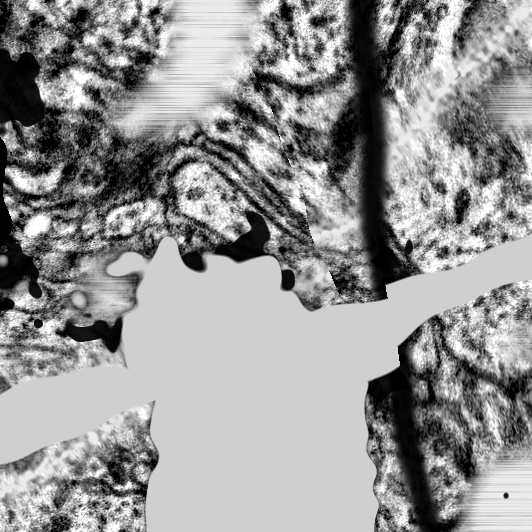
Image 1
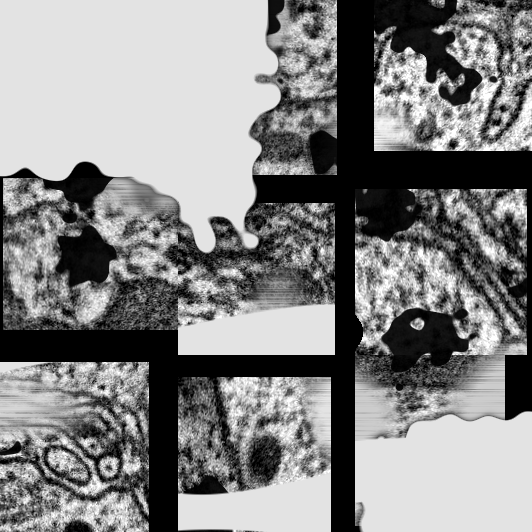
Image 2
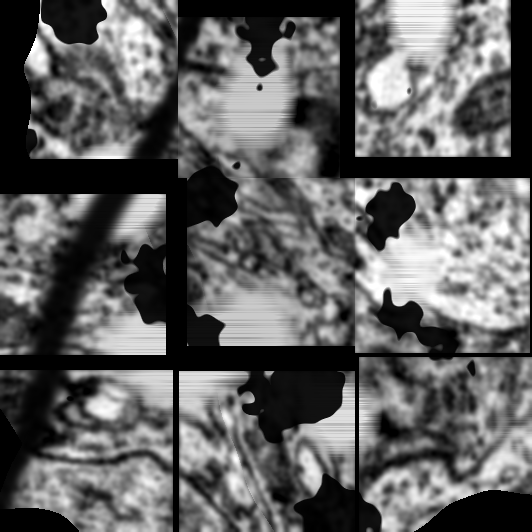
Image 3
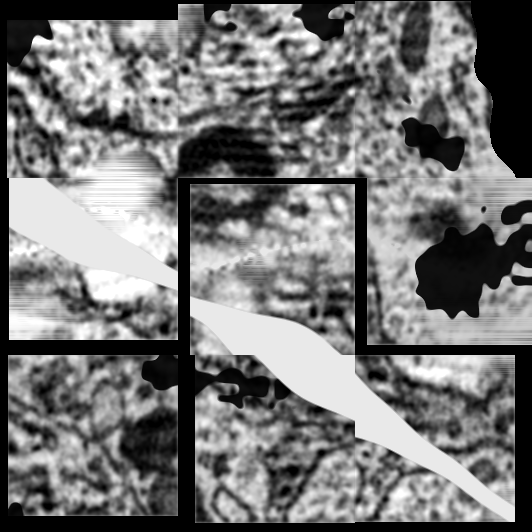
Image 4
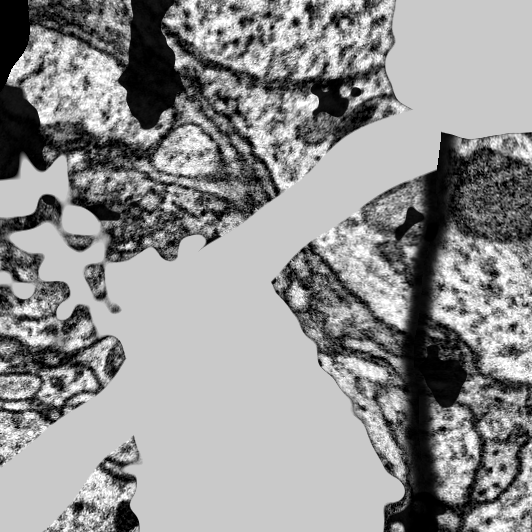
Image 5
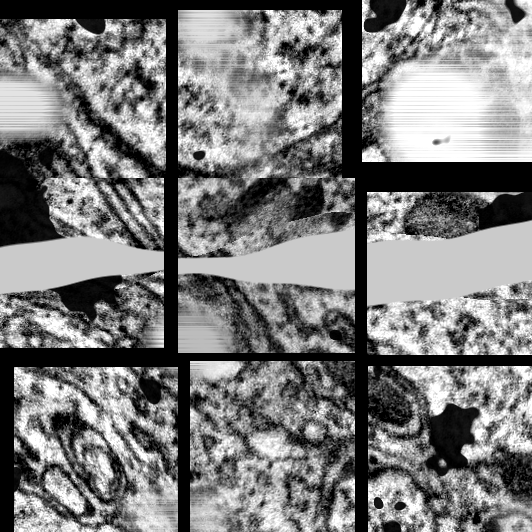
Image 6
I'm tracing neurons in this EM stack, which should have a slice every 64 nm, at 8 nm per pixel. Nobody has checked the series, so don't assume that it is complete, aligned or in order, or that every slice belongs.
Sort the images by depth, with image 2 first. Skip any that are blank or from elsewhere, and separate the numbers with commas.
2, 5, 6, 1, 3, 4

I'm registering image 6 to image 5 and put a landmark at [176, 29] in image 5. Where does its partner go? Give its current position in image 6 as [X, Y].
[73, 72]

